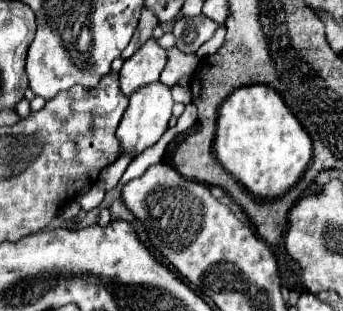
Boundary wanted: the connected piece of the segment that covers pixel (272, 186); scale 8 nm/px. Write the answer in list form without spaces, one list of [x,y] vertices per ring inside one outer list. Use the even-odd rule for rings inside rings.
[[[250,85],[236,89],[218,109],[216,159],[252,195],[276,199],[292,189],[312,161],[312,141],[276,89]]]

